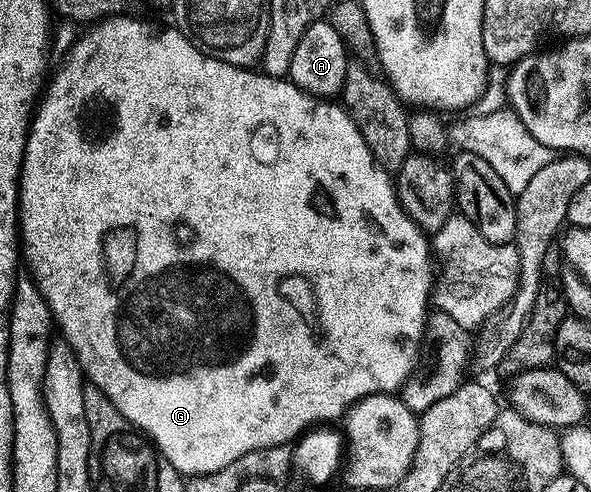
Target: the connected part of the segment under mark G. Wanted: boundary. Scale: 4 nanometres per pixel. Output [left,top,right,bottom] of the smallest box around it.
[18,16,432,476]

